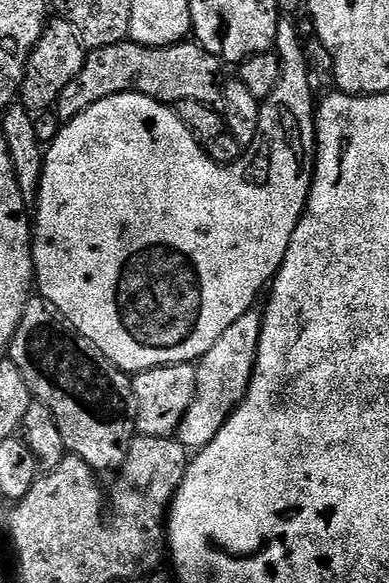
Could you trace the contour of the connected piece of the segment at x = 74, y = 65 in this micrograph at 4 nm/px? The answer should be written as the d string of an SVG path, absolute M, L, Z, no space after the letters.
M57 16L51 17L42 29L42 35L26 65L26 75L20 91L21 105L31 112L50 112L57 107L60 92L64 92L69 82L84 68L87 49L83 46L76 28L68 24L68 20Z

